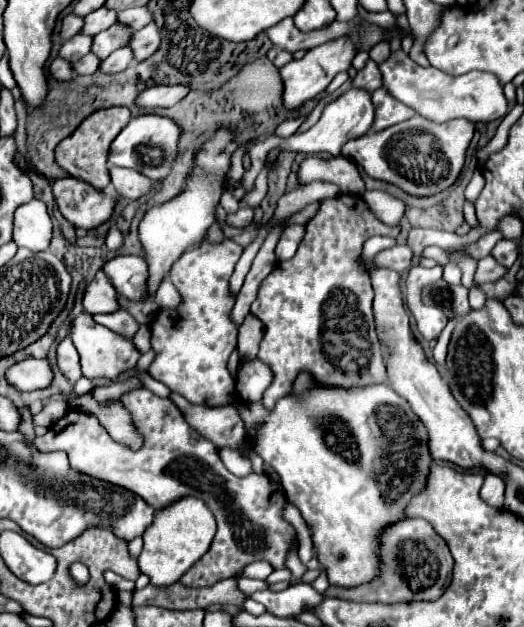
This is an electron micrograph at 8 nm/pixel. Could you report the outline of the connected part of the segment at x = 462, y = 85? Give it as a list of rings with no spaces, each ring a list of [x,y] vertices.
[[[404,51],[392,53],[384,63],[380,63],[380,73],[384,87],[388,87],[398,101],[436,123],[452,121],[458,117],[464,117],[472,123],[490,123],[494,119],[502,119],[508,113],[504,85],[500,85],[492,73],[472,71],[460,77],[450,77],[436,67],[420,67]]]

